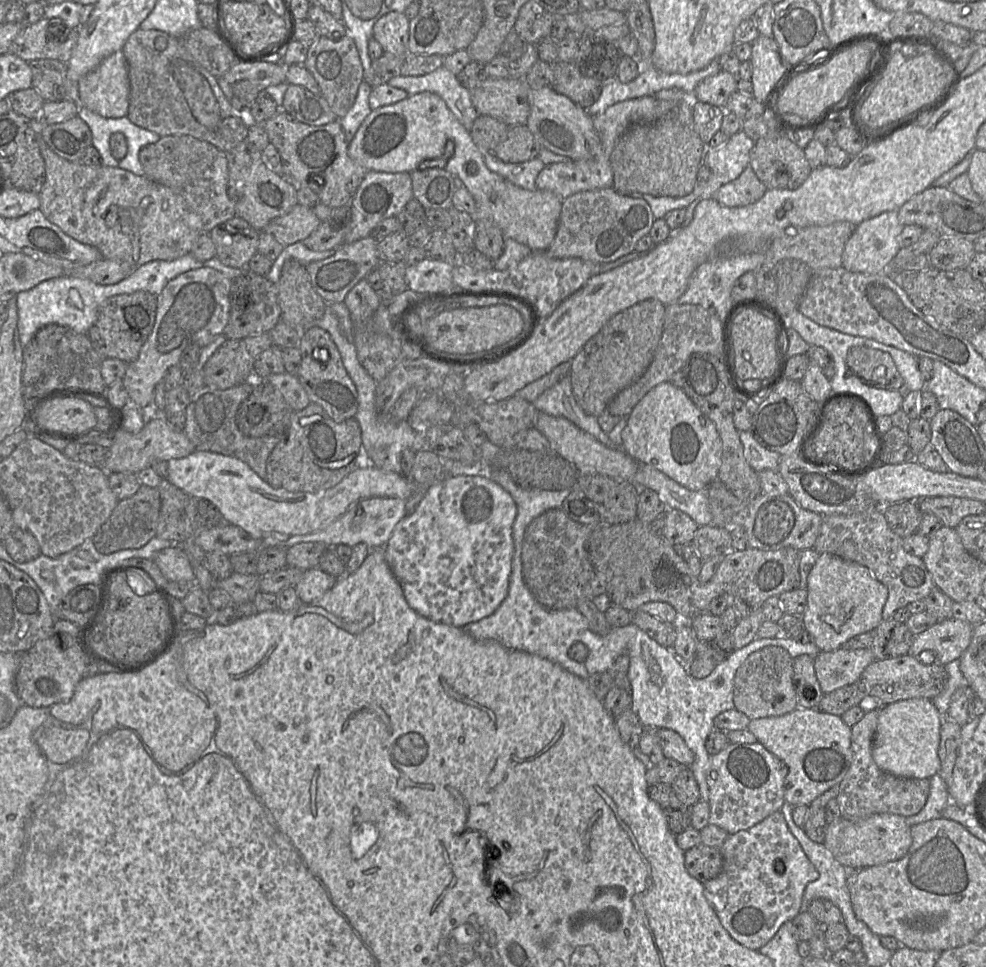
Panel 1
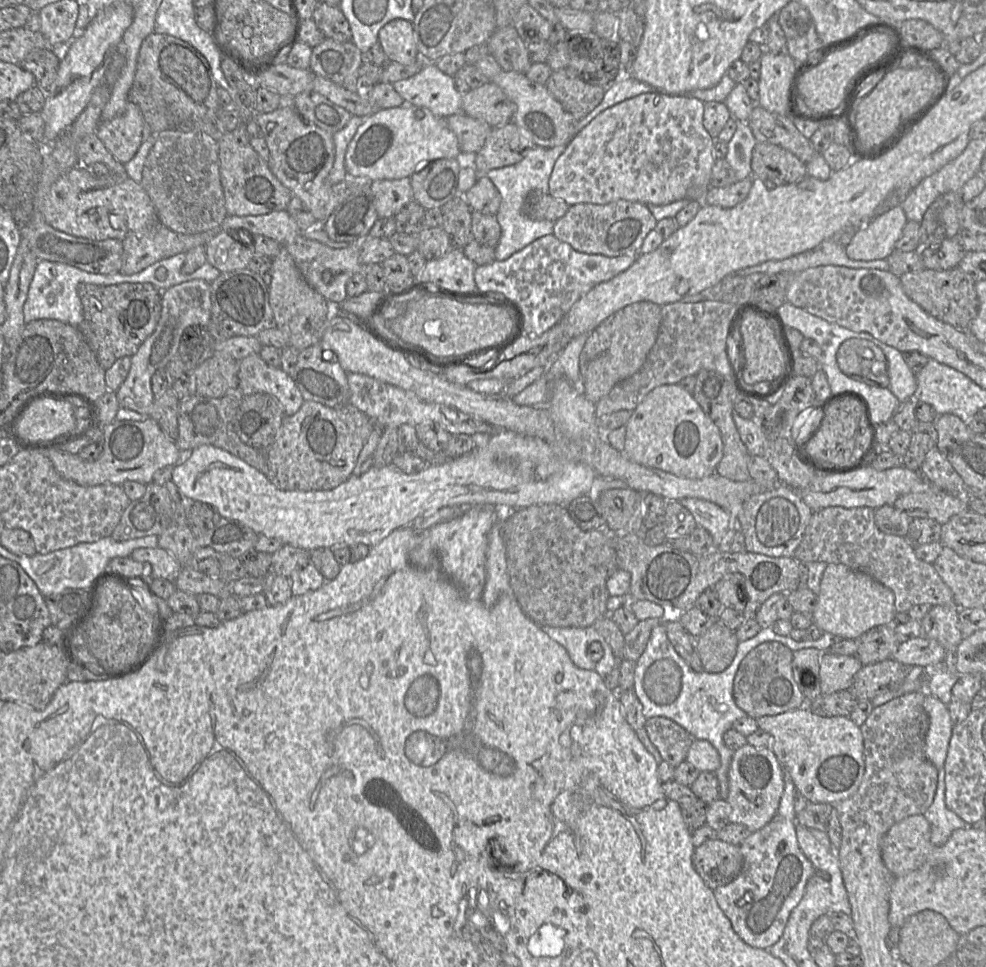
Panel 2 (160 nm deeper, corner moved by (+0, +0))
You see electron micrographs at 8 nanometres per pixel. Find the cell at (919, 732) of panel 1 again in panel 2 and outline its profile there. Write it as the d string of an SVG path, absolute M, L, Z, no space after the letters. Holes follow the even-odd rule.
M926 694L923 708L929 719L924 754L937 768L938 772L940 772L947 757L953 723L947 705L943 704L934 696Z

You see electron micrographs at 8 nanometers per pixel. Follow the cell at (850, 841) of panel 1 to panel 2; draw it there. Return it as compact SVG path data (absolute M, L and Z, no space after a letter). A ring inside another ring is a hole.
M916 814L895 823L886 832L881 855L888 870L898 877L921 867L932 847L930 824L924 815Z

